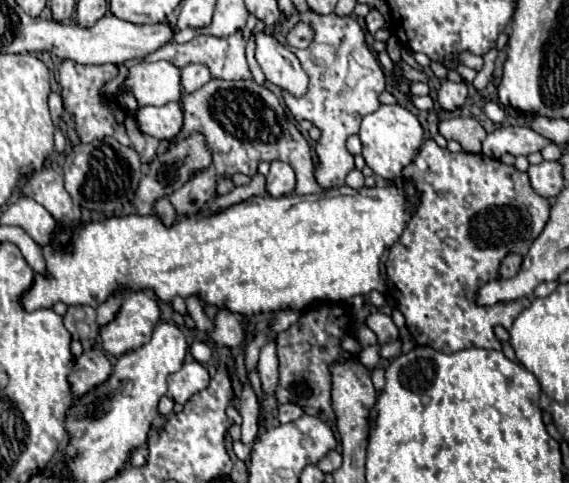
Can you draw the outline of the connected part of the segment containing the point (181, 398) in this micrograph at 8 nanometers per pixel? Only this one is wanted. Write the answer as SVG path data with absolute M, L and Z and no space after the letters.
M185 362L179 372L169 376L167 384L167 396L179 404L185 404L193 394L209 386L209 372L199 362Z

